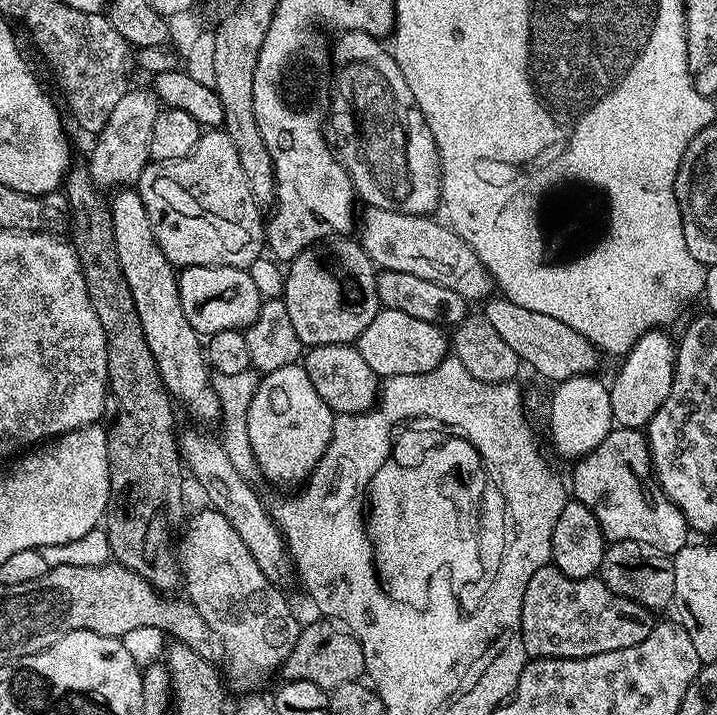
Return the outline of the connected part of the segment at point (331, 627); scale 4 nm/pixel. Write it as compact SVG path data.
M316 618L313 624L301 627L298 642L294 642L294 650L290 650L282 669L285 681L305 680L329 690L359 681L364 675L362 646L347 627L327 618Z

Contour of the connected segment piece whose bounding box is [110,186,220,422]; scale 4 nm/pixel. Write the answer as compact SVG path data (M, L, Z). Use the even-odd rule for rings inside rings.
M127 186L121 187L116 194L110 200L114 247L118 249L118 262L122 262L122 274L126 274L126 283L134 294L138 318L142 318L142 334L146 334L158 374L168 388L168 395L176 402L184 400L190 415L200 420L219 421L220 403L212 388L213 373L208 366L205 345L200 333L186 322L186 314L182 314L177 269L168 261L166 254L162 254L162 246L158 246L154 238L150 214L146 214L139 191Z

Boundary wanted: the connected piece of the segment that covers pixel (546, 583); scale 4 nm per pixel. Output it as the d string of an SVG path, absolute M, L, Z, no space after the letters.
M549 563L542 566L542 570L537 570L526 585L526 598L522 598L522 642L532 658L586 658L610 650L626 650L626 646L638 646L638 642L650 634L654 623L652 616L653 609L614 594L596 576L575 580Z

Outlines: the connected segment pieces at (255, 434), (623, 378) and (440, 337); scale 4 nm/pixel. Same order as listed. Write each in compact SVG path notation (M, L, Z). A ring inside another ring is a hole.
M299 364L283 366L265 375L256 388L254 398L250 402L250 414L246 414L246 426L250 430L250 446L256 455L260 467L260 475L272 484L296 484L307 481L312 471L318 466L326 446L332 441L332 422L334 413L326 402L314 390L314 382Z
M664 330L644 333L629 350L628 355L619 361L620 373L610 380L610 410L612 419L621 428L643 429L654 418L658 406L666 402L672 385L672 371L676 369L677 345Z
M381 307L379 314L362 330L358 347L362 358L366 358L366 366L374 370L377 378L387 378L398 374L426 374L426 370L434 370L450 352L450 340L445 329L438 324L422 322L422 318L410 318L410 314L402 314L402 310L390 310Z

